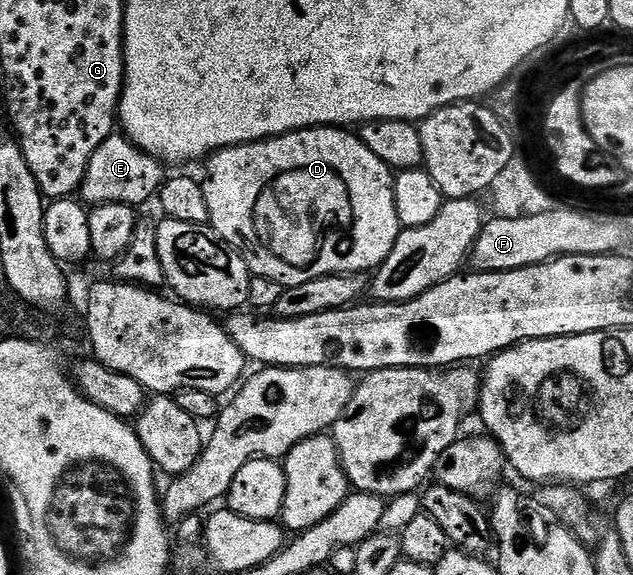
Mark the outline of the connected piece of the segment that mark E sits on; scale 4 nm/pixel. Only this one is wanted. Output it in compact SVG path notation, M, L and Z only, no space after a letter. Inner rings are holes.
M115 132L96 148L80 183L80 198L91 207L104 206L108 202L119 202L125 206L141 208L146 201L157 195L164 181L163 163L143 152L125 133Z

